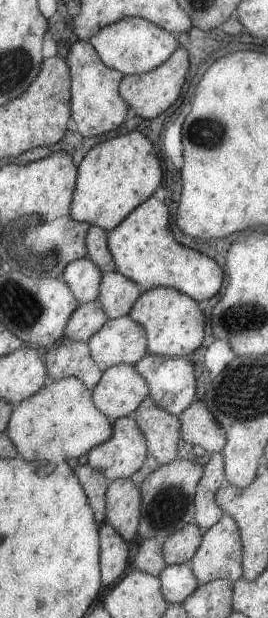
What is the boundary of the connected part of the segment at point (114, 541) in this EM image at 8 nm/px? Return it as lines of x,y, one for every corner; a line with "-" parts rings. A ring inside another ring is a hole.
109,524
98,526
101,587
113,585
127,565
127,542

